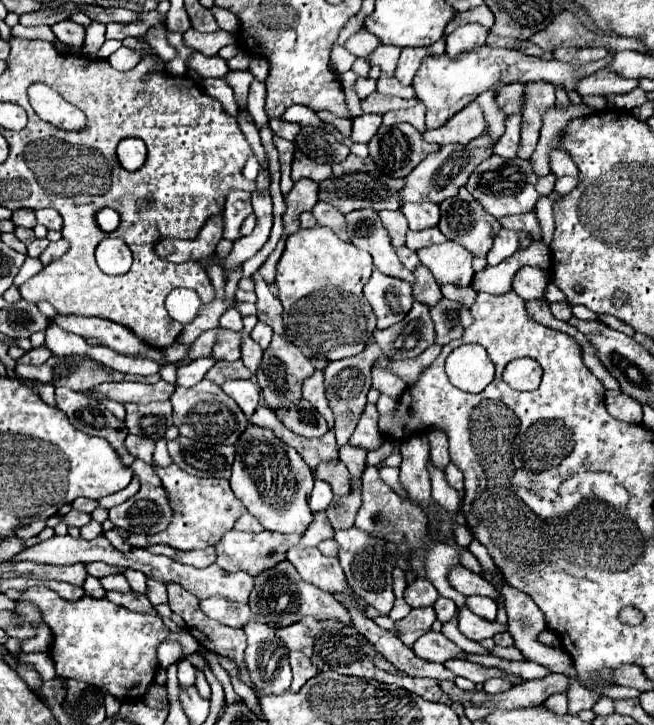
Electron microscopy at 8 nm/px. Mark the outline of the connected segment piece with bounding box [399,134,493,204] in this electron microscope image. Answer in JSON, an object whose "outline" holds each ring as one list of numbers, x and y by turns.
{"outline":[[481,134,479,138,475,138,473,142,469,142,467,146,461,144,447,144,441,146,439,152,429,154,407,178,405,178,405,186,401,188,401,204,405,202,435,202,441,204,443,200,455,196,455,192,459,192,461,186,467,184,469,174,489,156,493,154,493,144,489,140,489,136]]}

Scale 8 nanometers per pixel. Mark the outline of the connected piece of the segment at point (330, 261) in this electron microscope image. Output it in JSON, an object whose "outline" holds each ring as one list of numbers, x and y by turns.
{"outline":[[325,226,301,228,293,236,289,236,275,274,277,296,283,304,285,338,291,340,291,344,295,344,307,358,327,360,327,352,331,352,333,362,363,352,363,348,367,346,367,342,375,332,375,314,367,298,363,296,363,286,371,278,371,270,373,260,369,252,355,248,351,242,339,240,331,228]]}

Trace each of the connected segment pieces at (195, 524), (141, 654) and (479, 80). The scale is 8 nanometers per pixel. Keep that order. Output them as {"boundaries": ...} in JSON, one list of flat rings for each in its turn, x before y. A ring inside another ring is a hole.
{"boundaries":[[[171,464,167,468,155,466,155,472,159,474,163,488,171,496,171,506,175,508,175,516,167,530,147,536,147,534,129,534,131,546,147,546,147,544,169,544,177,550,193,550,193,548,205,548,211,544,217,544,223,536,223,532,229,532,237,518,245,514,243,504,235,498,235,494,229,488,229,480,223,478,199,478,183,472,177,464]],[[43,586,29,588,23,592,23,598,41,608,43,620,53,632,53,646,49,654,55,662,57,676,87,682,123,702,145,696,147,688,153,684,155,672,159,668,157,646,161,642,179,642,183,648,183,658,199,648,199,642,189,632,171,632,159,616,147,616,119,608,105,598,95,600,83,596,77,602,67,602]],[[481,46,459,54,457,58,449,58,447,54,423,58,423,64,413,78,413,88,415,98,419,98,427,106,427,128,441,128,449,118,453,118,469,102,473,102,481,92,499,90,505,84,529,80,545,80,555,86,563,86,565,90,575,90,579,82,577,66,573,64,557,60,545,62,533,56,525,56,513,48]]]}

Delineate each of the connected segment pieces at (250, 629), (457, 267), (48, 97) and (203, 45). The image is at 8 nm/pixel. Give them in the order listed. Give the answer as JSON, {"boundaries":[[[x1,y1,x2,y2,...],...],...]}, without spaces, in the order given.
{"boundaries":[[[249,622,245,628,245,668,255,688,267,694,287,692,291,686,291,668,287,648,275,636,275,630,261,622]],[[447,240,445,244,421,248,417,250,417,256,421,264,431,270,431,274,441,286,443,284,469,286,473,280,473,274,475,274,471,266,473,256,455,242]],[[31,84,31,88,27,88,27,98,41,120,61,130,79,130,85,126,83,112,45,84]],[[187,30,183,34,185,38,185,44,205,56,215,56,223,46,227,44,235,44,235,36,225,32,225,30,219,30,219,32,211,32,211,34,201,34,197,30]]]}

